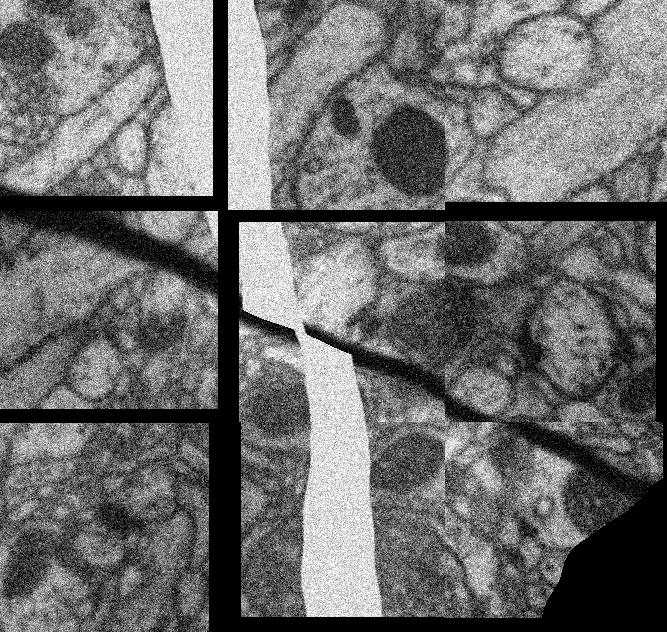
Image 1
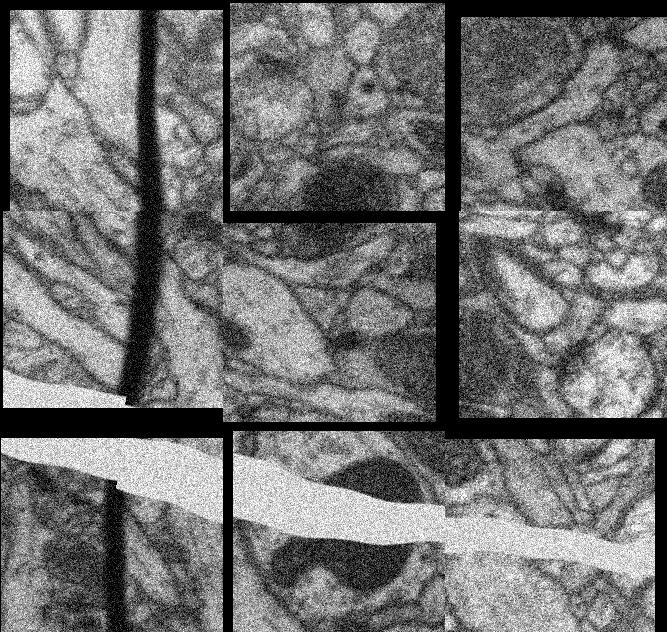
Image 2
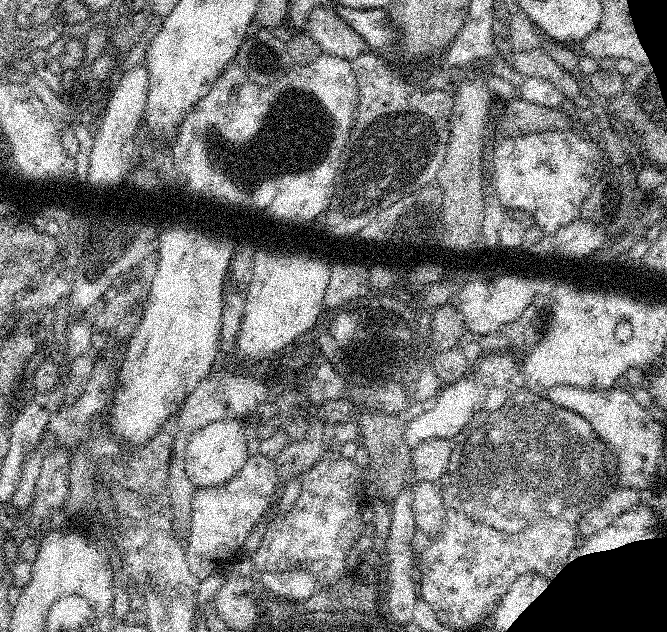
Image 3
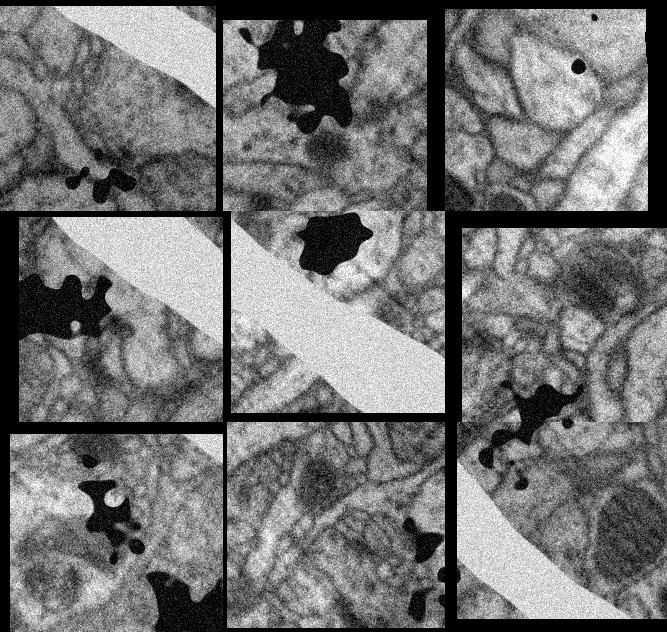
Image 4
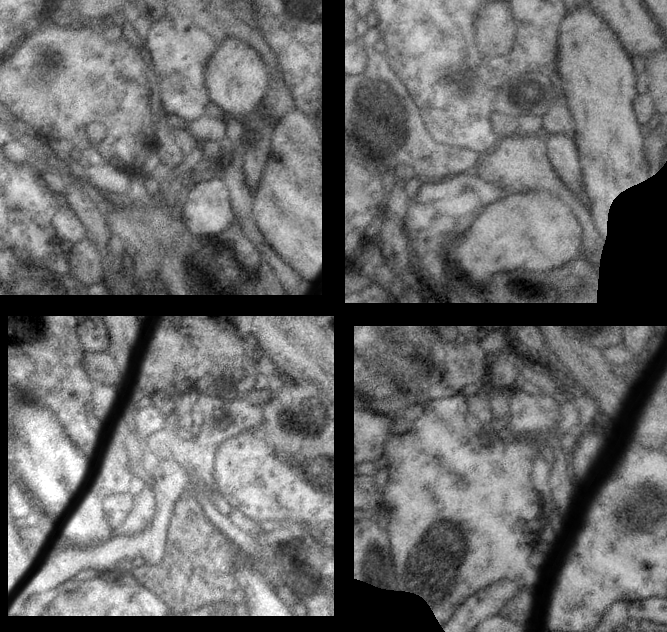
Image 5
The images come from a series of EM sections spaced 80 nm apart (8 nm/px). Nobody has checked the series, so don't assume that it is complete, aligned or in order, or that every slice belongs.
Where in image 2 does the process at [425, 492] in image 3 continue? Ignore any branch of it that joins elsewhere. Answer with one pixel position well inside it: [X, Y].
[361, 40]

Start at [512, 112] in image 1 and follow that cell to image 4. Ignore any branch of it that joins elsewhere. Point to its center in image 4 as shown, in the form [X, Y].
[526, 146]

